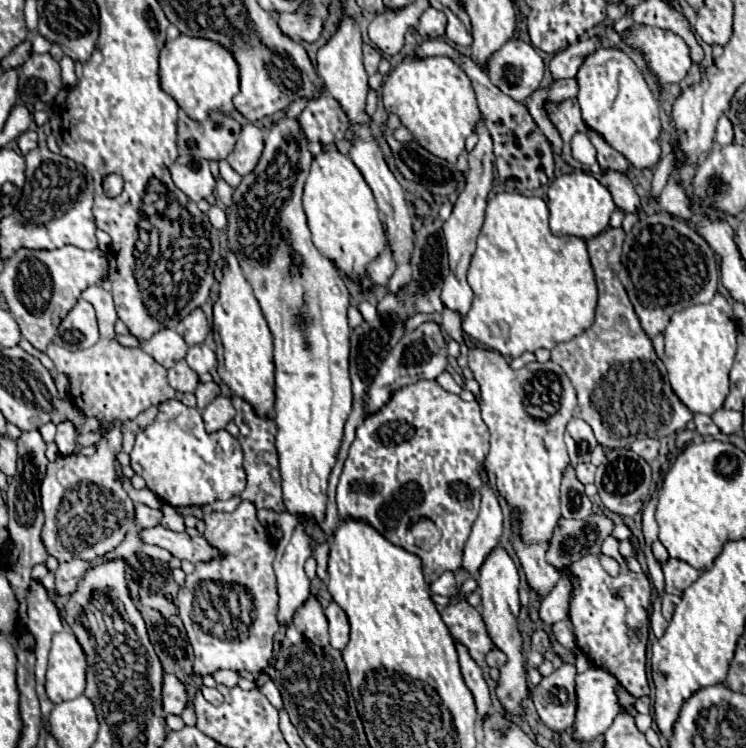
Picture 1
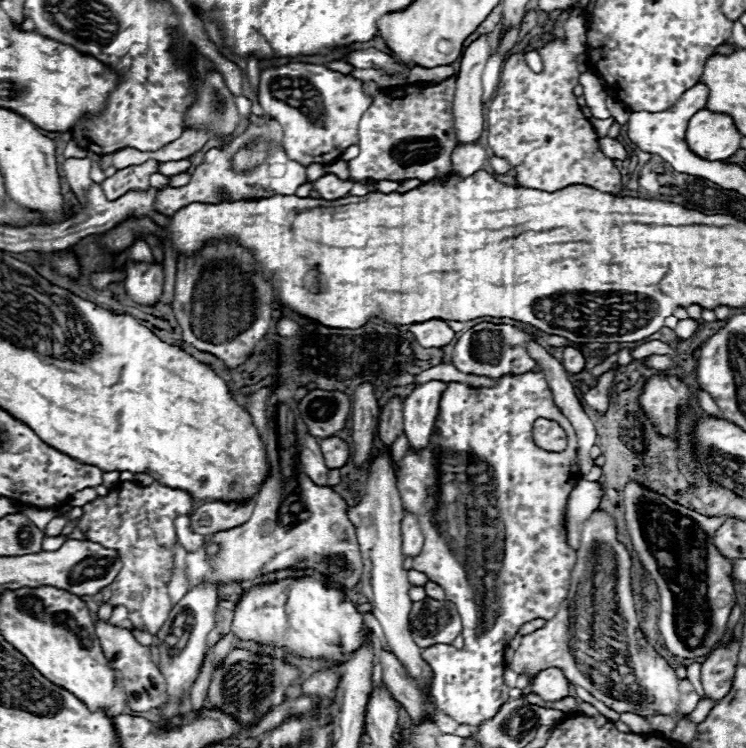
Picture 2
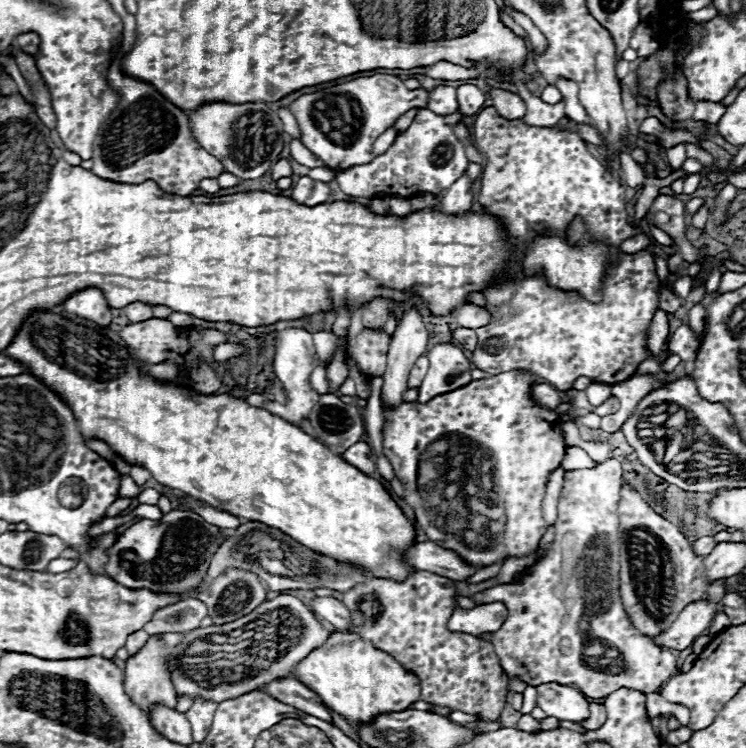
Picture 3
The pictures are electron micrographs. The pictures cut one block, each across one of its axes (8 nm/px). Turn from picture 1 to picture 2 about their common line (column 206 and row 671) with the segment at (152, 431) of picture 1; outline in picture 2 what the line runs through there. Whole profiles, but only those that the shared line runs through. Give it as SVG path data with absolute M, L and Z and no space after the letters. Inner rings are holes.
M482 322L482 324L476 324L474 328L470 328L470 330L466 330L466 332L462 332L462 334L458 336L456 346L454 346L454 350L452 350L452 364L454 364L460 372L464 372L464 374L498 378L498 384L492 386L492 388L472 388L472 386L462 384L462 382L448 382L446 392L444 392L442 398L440 398L440 412L438 412L436 426L434 426L434 432L432 432L432 436L430 436L428 446L422 448L422 450L418 450L418 452L408 450L408 454L402 456L402 460L400 460L400 470L398 470L398 490L402 490L402 498L406 500L408 510L420 518L420 528L422 528L422 534L424 534L424 548L422 548L420 556L414 558L414 566L412 566L412 568L418 570L418 572L424 572L432 582L436 582L438 586L444 588L446 600L450 600L450 602L454 602L454 604L458 606L458 612L460 612L460 616L462 616L462 626L464 626L464 632L462 632L462 636L464 636L464 648L462 648L462 650L456 650L456 648L452 648L452 646L448 646L448 644L440 644L440 646L430 646L430 648L426 648L426 650L422 652L424 662L430 666L430 670L432 670L432 674L434 674L430 692L432 692L432 697L445 714L449 715L450 718L454 718L458 724L468 724L468 726L476 726L476 724L480 724L482 720L488 720L490 716L496 716L498 708L508 700L508 686L504 684L504 668L506 668L506 664L504 664L504 656L502 656L502 654L504 654L508 642L516 636L516 632L518 632L518 628L520 628L522 624L526 624L526 622L530 622L530 620L534 620L534 618L550 620L550 618L556 616L562 600L564 600L566 594L568 594L568 588L570 588L570 572L572 572L574 562L576 562L576 552L566 544L566 528L564 528L566 502L568 502L568 496L570 496L572 488L574 488L574 486L578 484L578 480L580 480L580 468L578 468L578 460L576 460L576 434L574 434L574 428L572 428L570 420L566 420L566 416L562 416L562 412L556 408L556 404L554 404L554 400L552 400L552 392L550 392L550 388L548 388L546 380L544 380L544 374L540 374L540 372L526 372L526 354L524 354L524 356L518 356L518 350L522 350L522 348L518 348L518 346L512 348L512 350L508 350L508 348L504 350L504 346L502 346L502 344L504 344L504 336L502 336L502 334L504 334L504 326L502 326L502 324ZM536 418L554 420L554 422L558 422L558 424L566 430L566 434L568 434L568 448L566 448L566 452L560 452L560 454L558 454L558 452L544 452L542 448L538 448L538 446L534 444L534 440L532 440L532 424L534 424ZM440 474L450 474L450 504L452 504L452 502L454 502L454 504L458 502L458 498L456 498L456 496L458 496L458 488L474 488L476 492L484 492L484 496L490 494L490 498L492 498L490 504L498 510L498 520L500 520L500 524L502 524L502 528L504 528L504 558L502 558L502 568L484 568L484 560L482 560L482 562L480 562L480 570L468 570L468 568L454 556L454 552L450 550L450 520L446 520L446 500L442 498L442 496L444 496L444 484L440 484L444 476L440 476ZM428 480L430 480L430 484L432 484L432 482L438 484L438 486L436 486L436 490L438 490L436 496L430 498L432 504L428 504Z

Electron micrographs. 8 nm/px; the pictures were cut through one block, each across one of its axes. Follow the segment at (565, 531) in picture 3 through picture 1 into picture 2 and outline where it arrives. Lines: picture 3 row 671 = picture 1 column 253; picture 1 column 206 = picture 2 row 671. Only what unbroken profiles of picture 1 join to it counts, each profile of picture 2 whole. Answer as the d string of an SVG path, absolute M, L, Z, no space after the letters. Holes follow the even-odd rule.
M594 510L582 526L580 548L576 550L576 564L572 568L570 592L558 608L556 616L550 618L540 630L520 638L520 646L514 652L512 670L524 674L526 678L536 676L542 668L560 668L570 684L588 690L596 700L604 702L616 712L634 712L638 716L646 714L666 714L676 716L678 708L678 682L674 668L646 642L638 628L638 618L632 600L632 556L628 548L616 540L614 518L602 510Z

